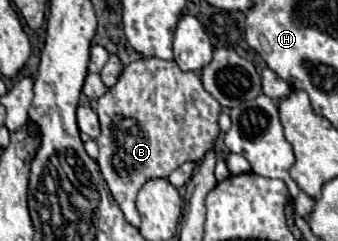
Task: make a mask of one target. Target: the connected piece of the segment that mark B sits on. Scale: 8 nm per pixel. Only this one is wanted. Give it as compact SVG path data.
M158 57L138 59L124 67L118 83L96 101L96 113L100 117L102 127L102 133L96 139L100 147L100 155L96 161L108 183L110 193L118 201L130 225L140 225L140 215L136 211L136 195L148 179L168 177L186 161L202 161L206 151L214 145L214 141L220 135L220 127L216 121L220 109L220 103L204 91L200 75L196 71L182 71L174 61L164 61Z

